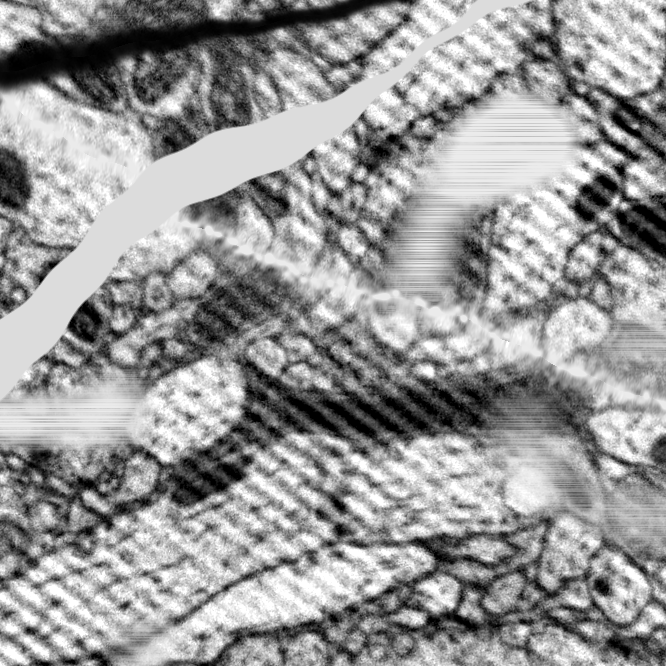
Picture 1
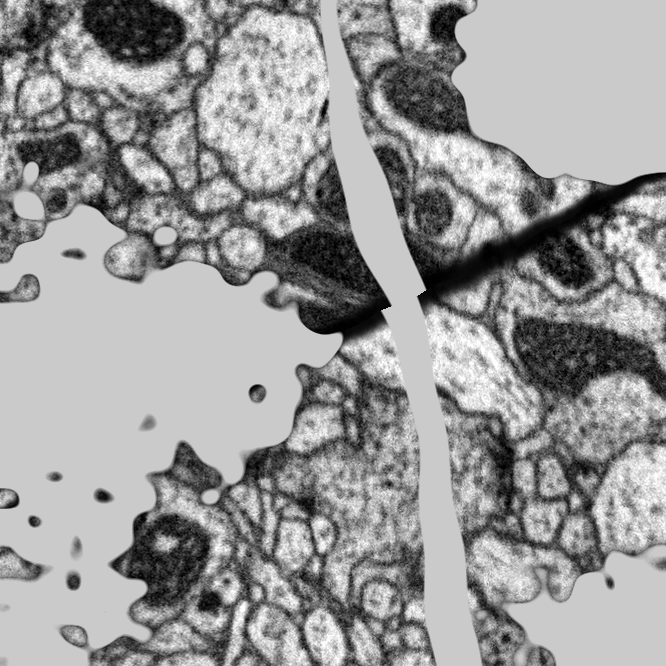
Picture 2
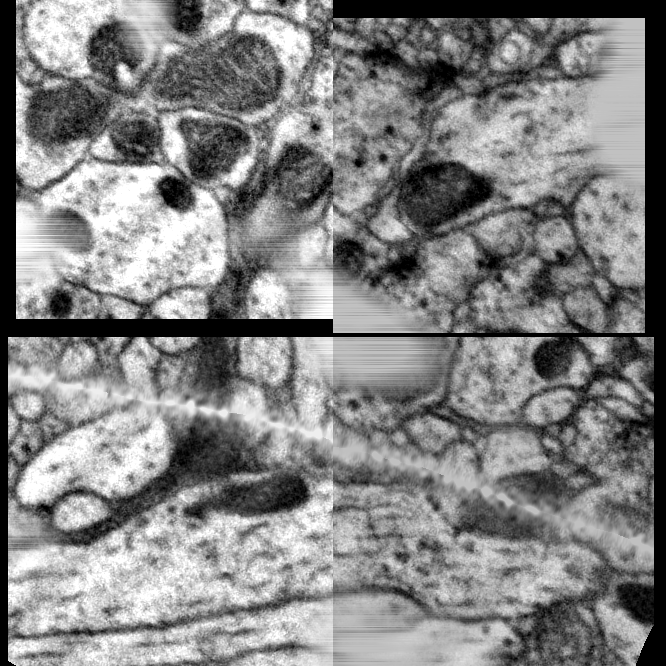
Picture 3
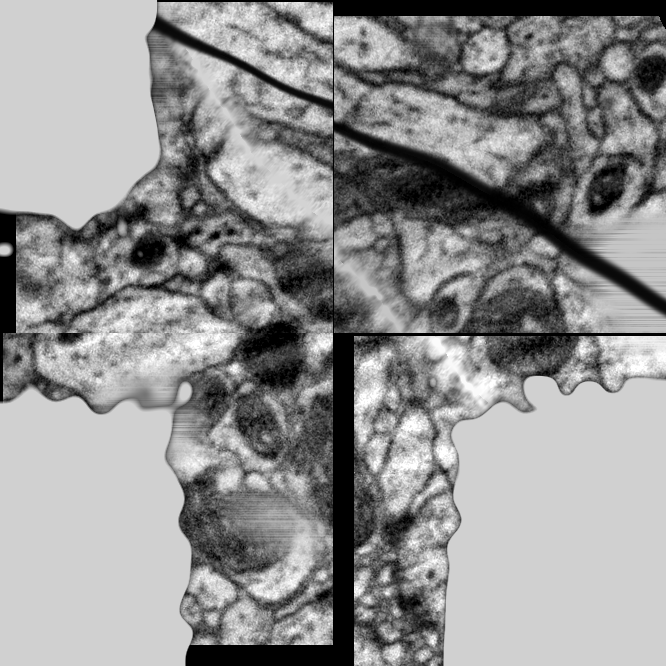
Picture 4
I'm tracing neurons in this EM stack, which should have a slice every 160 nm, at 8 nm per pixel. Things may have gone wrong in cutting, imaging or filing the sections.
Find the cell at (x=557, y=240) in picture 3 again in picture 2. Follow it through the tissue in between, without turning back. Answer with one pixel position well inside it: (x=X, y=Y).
(x=553, y=481)

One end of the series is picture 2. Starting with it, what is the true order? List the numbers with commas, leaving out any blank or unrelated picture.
2, 4, 1, 3

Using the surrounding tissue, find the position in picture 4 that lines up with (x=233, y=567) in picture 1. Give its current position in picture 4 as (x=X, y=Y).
(x=306, y=47)

